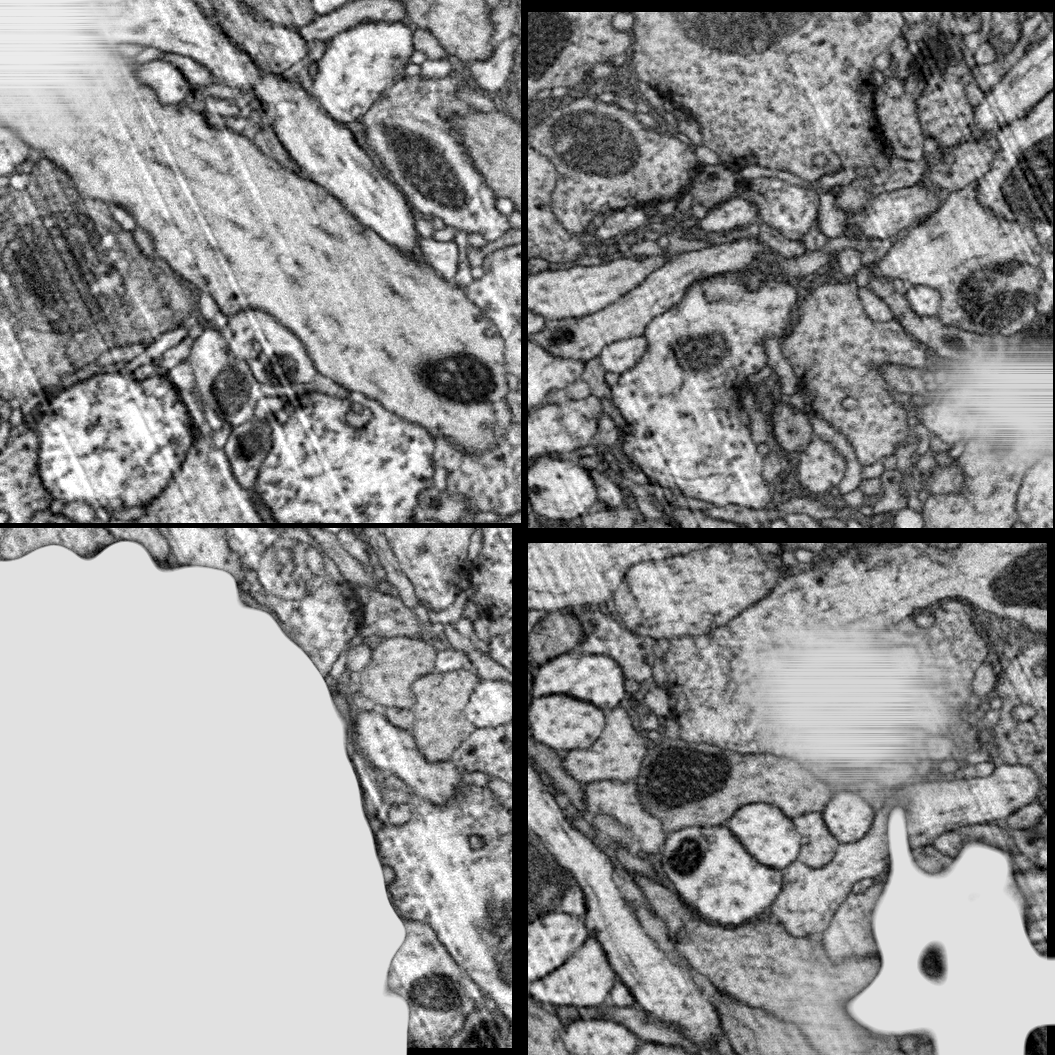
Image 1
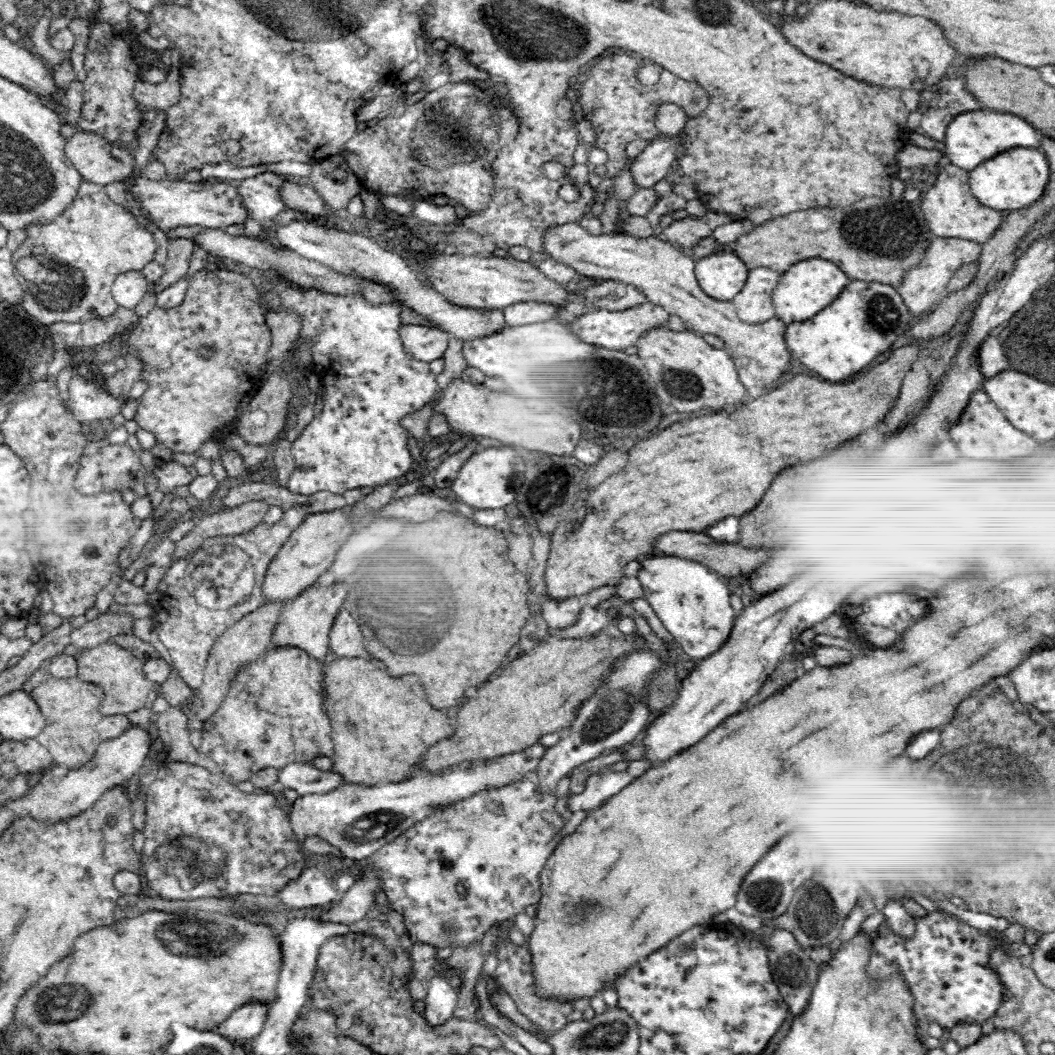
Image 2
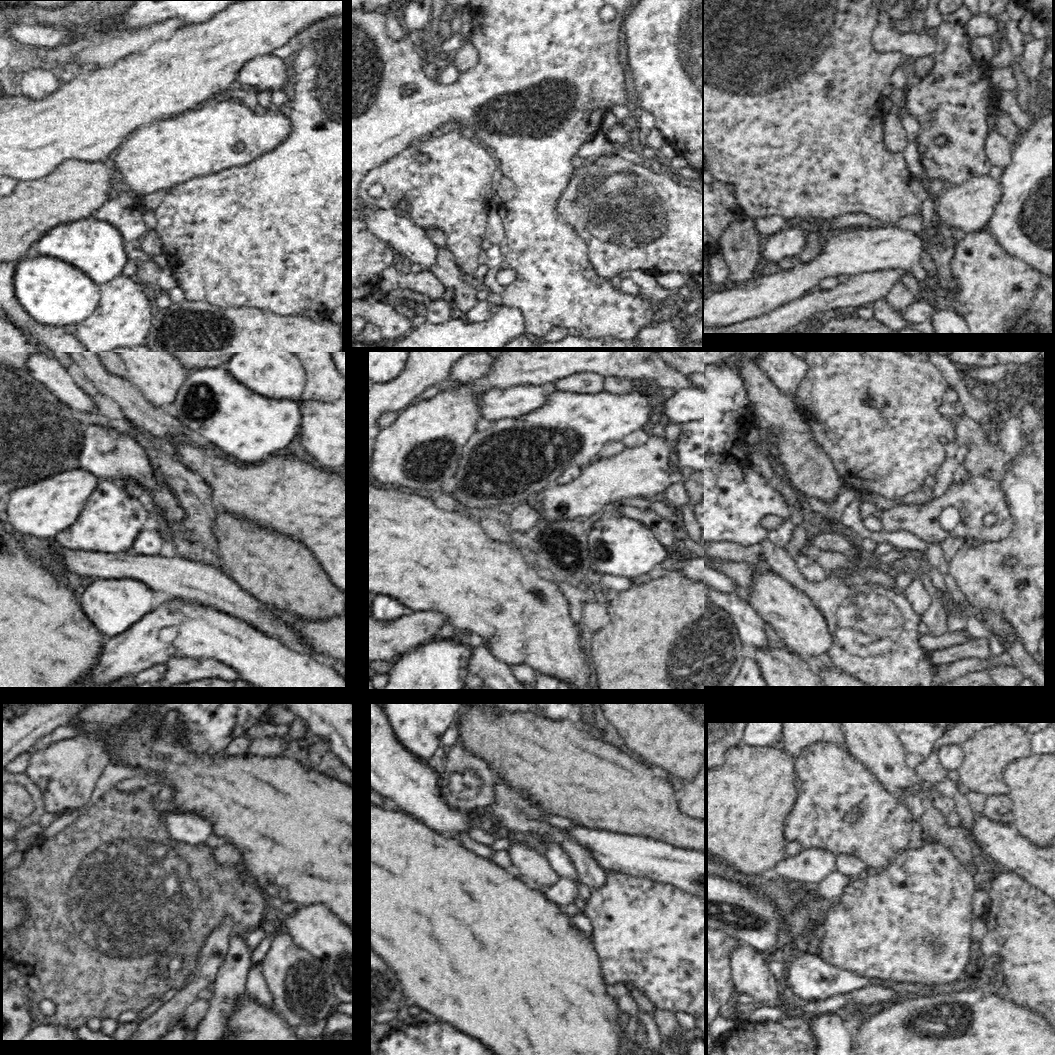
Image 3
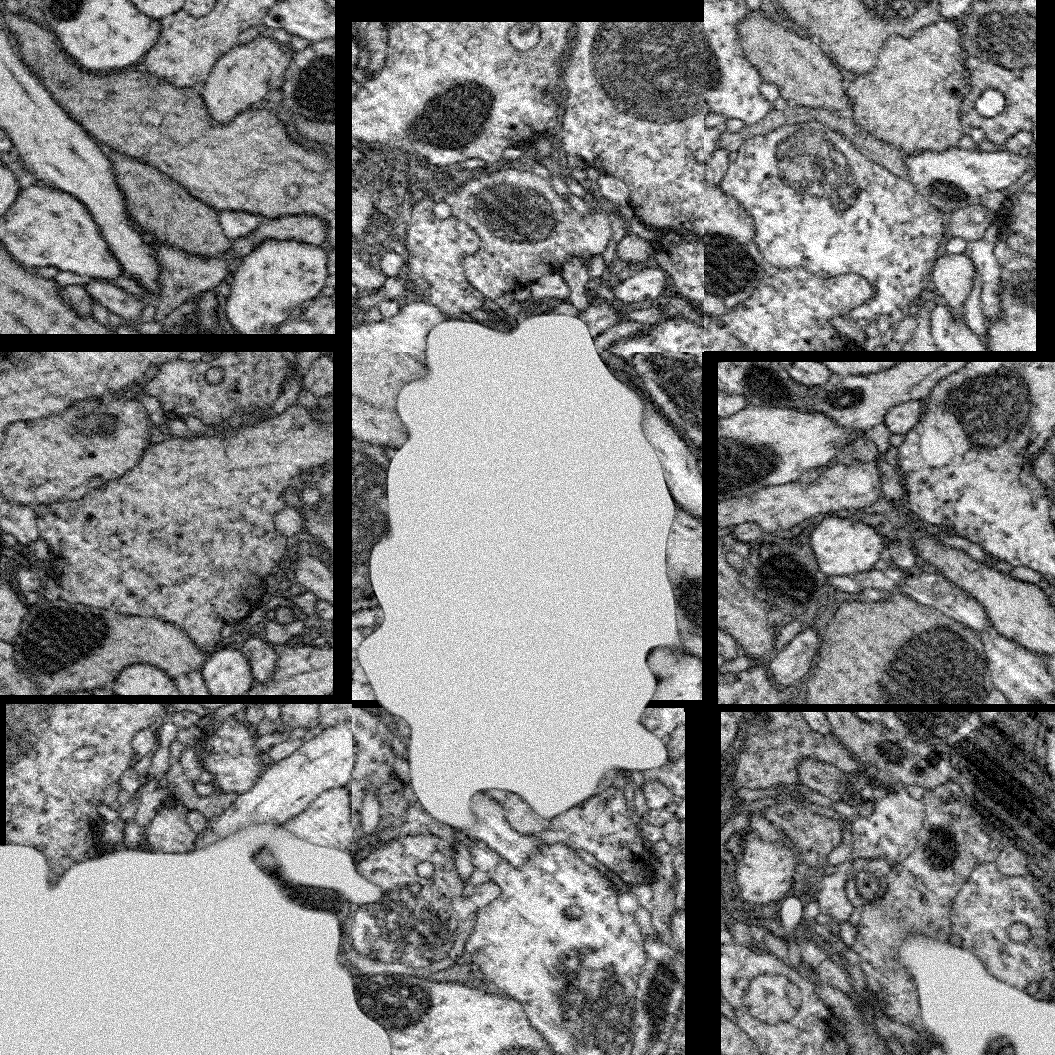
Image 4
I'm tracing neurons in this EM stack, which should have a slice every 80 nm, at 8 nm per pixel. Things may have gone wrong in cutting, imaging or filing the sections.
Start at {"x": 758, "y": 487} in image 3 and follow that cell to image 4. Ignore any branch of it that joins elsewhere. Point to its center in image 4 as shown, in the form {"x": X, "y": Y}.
{"x": 966, "y": 467}

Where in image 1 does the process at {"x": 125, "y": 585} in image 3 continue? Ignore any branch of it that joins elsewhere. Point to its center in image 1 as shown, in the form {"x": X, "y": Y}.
{"x": 604, "y": 1047}

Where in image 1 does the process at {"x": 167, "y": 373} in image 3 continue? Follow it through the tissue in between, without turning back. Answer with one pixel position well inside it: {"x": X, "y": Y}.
{"x": 621, "y": 800}

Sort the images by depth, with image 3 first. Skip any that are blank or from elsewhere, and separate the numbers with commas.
3, 2, 1, 4

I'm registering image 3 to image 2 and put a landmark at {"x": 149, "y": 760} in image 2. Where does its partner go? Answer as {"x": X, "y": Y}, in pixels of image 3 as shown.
{"x": 964, "y": 841}

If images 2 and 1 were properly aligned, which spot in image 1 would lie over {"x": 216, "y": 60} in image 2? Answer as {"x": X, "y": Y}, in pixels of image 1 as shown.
{"x": 836, "y": 72}

